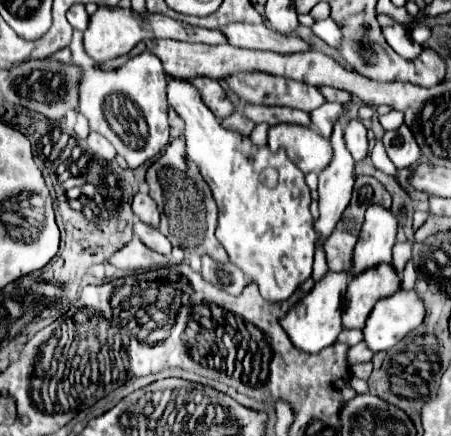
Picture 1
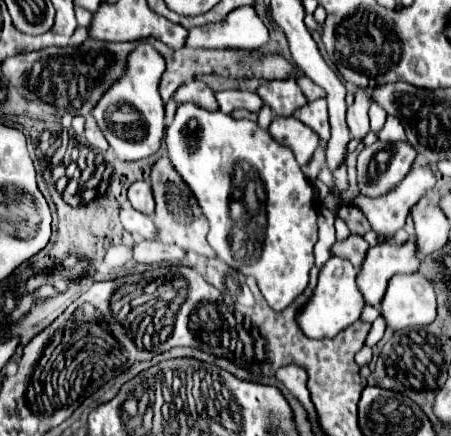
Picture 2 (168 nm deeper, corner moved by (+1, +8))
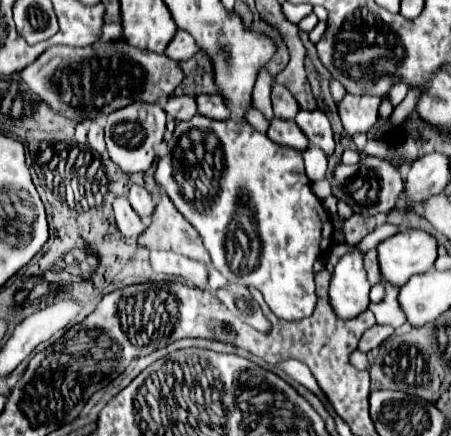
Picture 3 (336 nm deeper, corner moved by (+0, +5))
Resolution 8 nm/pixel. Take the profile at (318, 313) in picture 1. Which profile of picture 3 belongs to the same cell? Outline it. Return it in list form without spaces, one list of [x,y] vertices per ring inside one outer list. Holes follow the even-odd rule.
[[[351,251],[339,259],[329,283],[329,303],[343,321],[355,319],[369,307],[369,281],[363,269],[363,253]]]

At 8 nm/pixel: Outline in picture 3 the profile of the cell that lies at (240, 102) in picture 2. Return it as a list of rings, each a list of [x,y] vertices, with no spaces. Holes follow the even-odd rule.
[[[219,93],[199,95],[197,97],[197,107],[199,107],[199,113],[203,113],[205,117],[211,117],[211,119],[227,119],[229,117],[227,101]]]

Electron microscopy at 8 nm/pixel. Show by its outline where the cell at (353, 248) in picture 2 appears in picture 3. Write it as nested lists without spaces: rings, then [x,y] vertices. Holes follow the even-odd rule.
[[[375,249],[365,253],[365,271],[367,271],[367,279],[369,279],[371,285],[381,281],[381,277],[379,277],[379,263],[377,263],[377,251]]]

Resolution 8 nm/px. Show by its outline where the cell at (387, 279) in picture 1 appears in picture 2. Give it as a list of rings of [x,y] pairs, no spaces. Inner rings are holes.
[[[410,238],[406,244],[378,244],[368,250],[368,256],[358,272],[358,286],[366,304],[380,306],[388,280],[394,274],[412,274],[420,266],[416,240]]]

